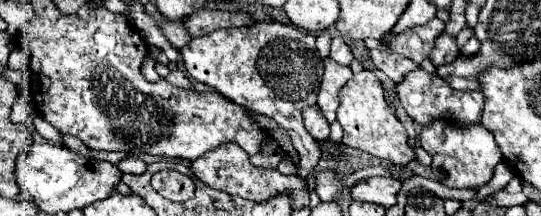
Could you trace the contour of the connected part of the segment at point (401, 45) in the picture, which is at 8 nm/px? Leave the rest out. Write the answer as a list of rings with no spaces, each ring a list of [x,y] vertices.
[[[434,17],[426,25],[416,25],[412,29],[406,29],[402,33],[392,35],[384,43],[392,53],[408,57],[408,59],[412,59],[414,63],[420,65],[424,59],[428,59],[428,55],[430,55],[430,51],[434,47],[434,39],[442,31],[444,31],[444,21]]]

